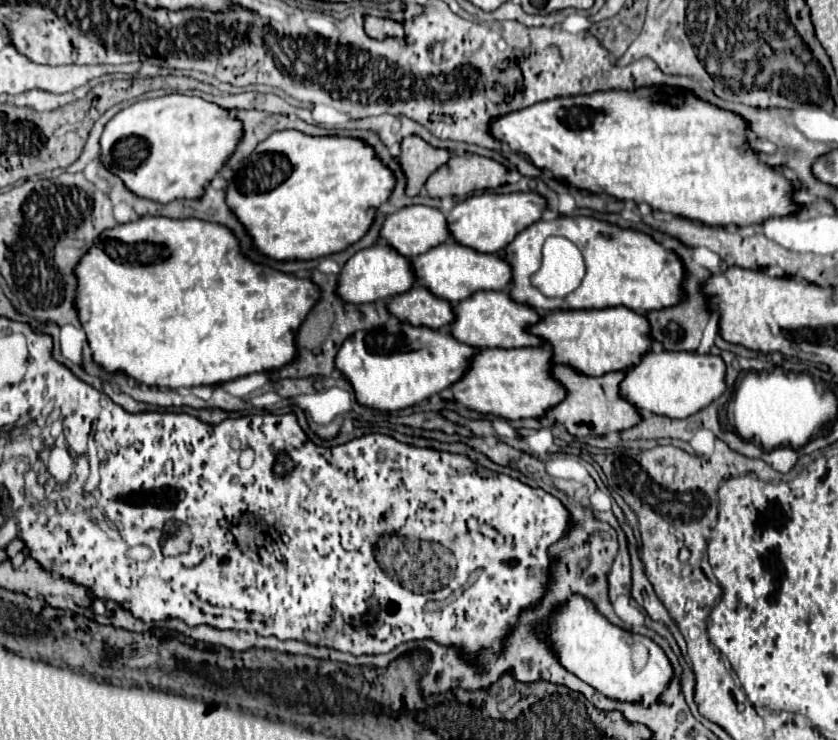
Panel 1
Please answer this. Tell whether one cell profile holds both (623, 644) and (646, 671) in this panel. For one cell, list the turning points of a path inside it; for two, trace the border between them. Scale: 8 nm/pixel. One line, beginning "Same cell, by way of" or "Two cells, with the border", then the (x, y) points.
Same cell, by way of (633, 683)

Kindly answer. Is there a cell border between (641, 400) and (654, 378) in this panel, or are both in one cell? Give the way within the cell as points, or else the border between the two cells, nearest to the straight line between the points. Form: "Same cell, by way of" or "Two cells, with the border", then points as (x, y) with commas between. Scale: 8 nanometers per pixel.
Same cell, by way of (653, 390)

